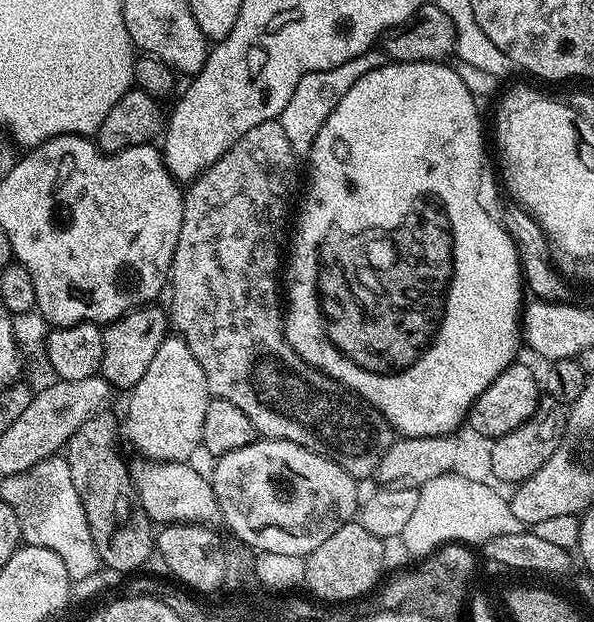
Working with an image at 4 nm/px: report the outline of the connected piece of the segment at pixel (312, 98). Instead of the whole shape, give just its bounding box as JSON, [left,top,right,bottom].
[279,49,387,157]

